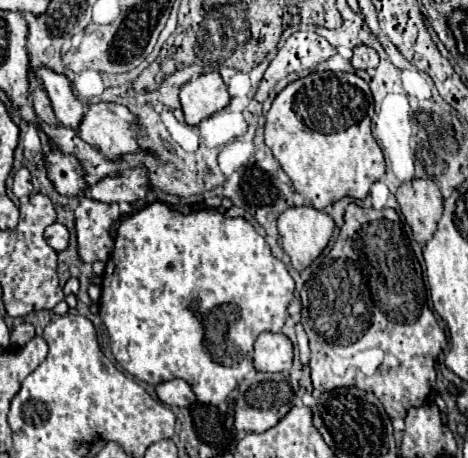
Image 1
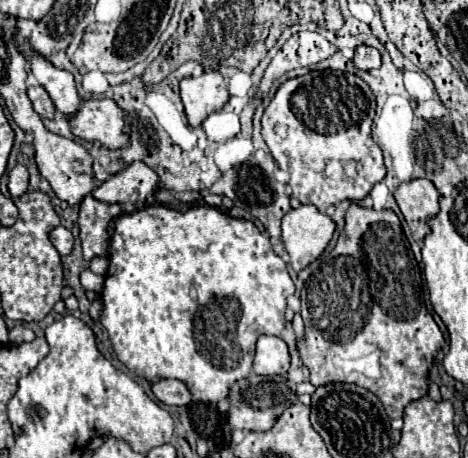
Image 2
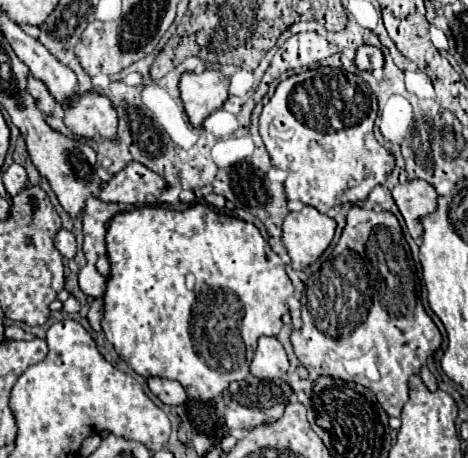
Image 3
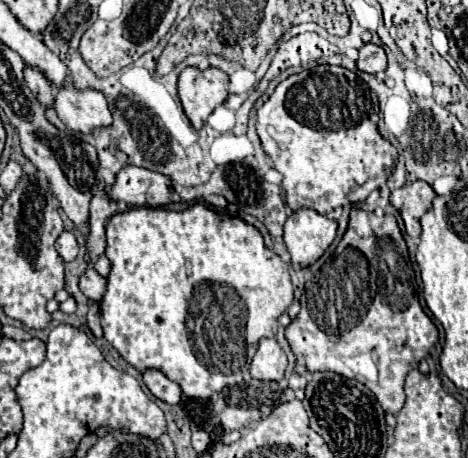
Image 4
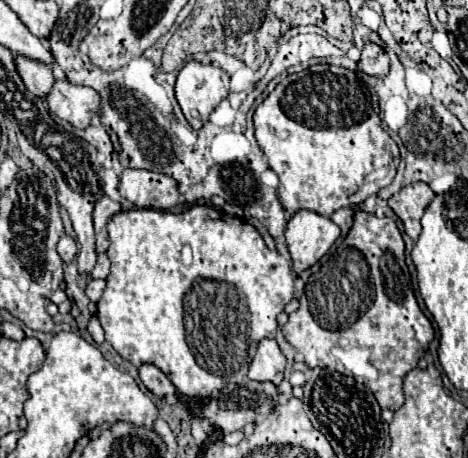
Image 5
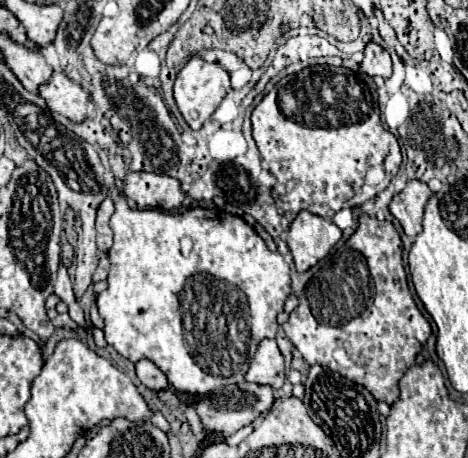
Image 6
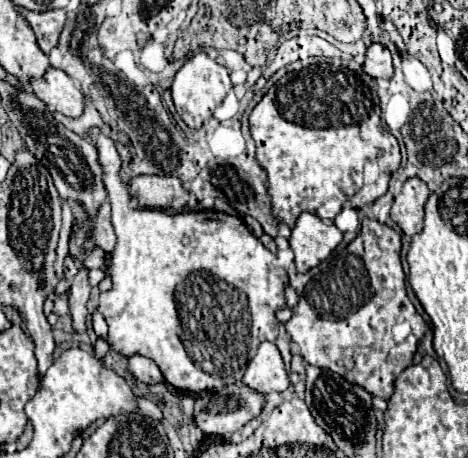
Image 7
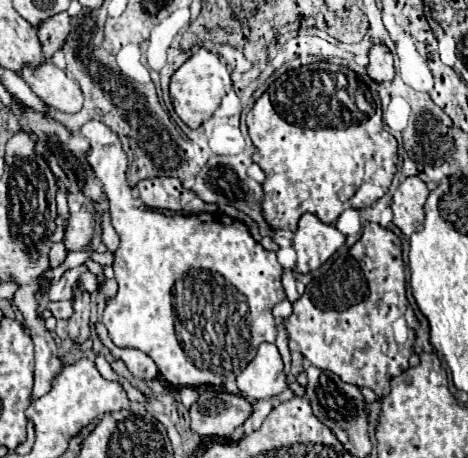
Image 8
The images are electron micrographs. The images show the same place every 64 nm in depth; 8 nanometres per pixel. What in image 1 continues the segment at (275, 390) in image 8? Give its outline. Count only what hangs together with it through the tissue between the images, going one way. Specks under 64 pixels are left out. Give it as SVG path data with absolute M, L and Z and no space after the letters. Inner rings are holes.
M262 332L254 344L254 368L258 372L288 372L292 368L292 342L280 332Z

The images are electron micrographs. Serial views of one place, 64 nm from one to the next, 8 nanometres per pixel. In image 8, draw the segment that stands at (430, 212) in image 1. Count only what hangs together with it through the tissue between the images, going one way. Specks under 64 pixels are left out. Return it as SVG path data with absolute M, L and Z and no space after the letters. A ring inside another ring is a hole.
M418 176L406 178L392 198L394 224L410 236L424 224L424 202L428 198L428 188Z

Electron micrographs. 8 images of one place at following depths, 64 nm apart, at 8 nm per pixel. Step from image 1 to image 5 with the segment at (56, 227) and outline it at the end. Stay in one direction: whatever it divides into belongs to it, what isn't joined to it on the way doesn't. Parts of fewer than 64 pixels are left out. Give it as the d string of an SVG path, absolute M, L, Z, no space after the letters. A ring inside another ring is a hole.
M62 236L56 250L58 250L62 260L74 260L78 254L78 246L76 246L76 240L72 236Z

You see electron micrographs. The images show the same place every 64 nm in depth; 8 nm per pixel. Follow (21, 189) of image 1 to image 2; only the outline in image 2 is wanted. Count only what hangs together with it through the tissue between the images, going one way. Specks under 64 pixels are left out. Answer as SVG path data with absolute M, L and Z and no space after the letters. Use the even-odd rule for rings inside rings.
M16 164L10 174L8 174L8 190L12 194L12 198L22 196L28 190L28 170L20 164Z

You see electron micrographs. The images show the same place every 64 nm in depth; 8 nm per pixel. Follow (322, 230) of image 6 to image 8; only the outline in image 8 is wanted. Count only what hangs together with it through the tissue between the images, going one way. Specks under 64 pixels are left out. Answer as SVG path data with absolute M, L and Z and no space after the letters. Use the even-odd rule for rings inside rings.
M304 214L294 232L292 246L298 254L296 268L300 274L308 274L322 266L340 246L344 244L344 234L334 224L324 224L312 214Z

